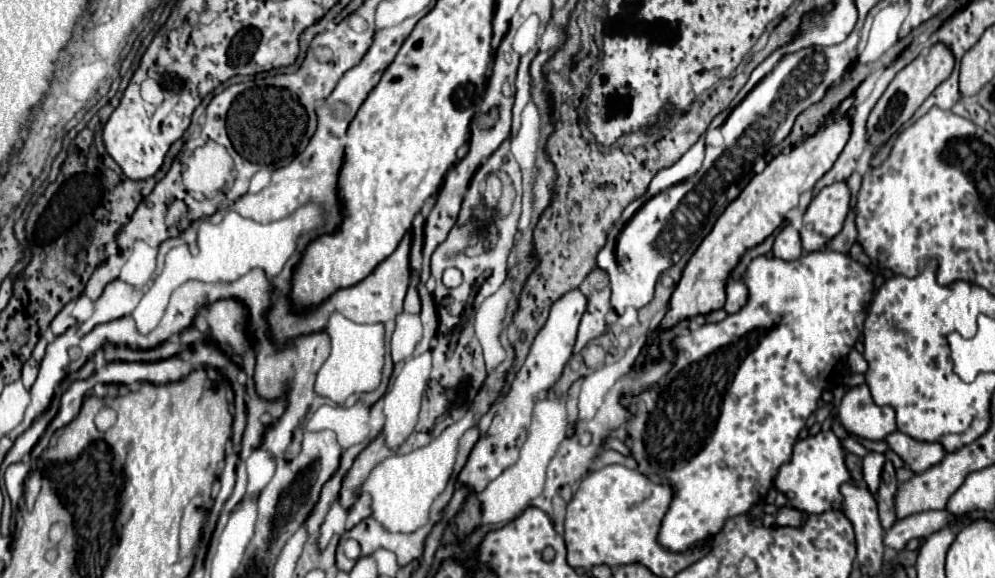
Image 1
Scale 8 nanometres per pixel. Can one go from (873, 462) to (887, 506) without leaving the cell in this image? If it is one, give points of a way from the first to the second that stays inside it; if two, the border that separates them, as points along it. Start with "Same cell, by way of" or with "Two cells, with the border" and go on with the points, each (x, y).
Two cells, with the border (876, 495), (879, 491), (881, 470), (883, 469), (883, 464), (886, 460)

